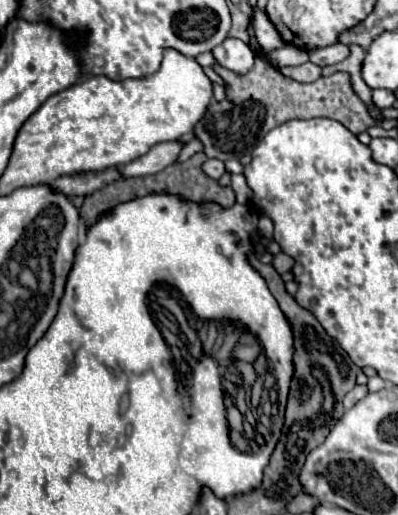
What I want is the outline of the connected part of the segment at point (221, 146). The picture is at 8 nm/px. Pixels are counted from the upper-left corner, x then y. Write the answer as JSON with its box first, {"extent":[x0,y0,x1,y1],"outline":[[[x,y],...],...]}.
{"extent":[195,54,375,162],"outline":[[[257,54],[255,68],[251,68],[251,72],[247,72],[245,76],[237,76],[223,66],[213,68],[227,82],[227,98],[223,102],[213,102],[207,108],[203,120],[199,120],[199,124],[195,126],[195,134],[205,144],[205,154],[209,158],[219,158],[223,162],[231,158],[239,160],[249,154],[251,148],[257,146],[271,128],[293,118],[331,118],[341,122],[353,134],[359,134],[367,126],[375,124],[371,116],[367,116],[363,102],[351,90],[347,72],[335,72],[331,76],[321,76],[311,84],[299,84],[291,78],[285,78],[261,54]]]}

